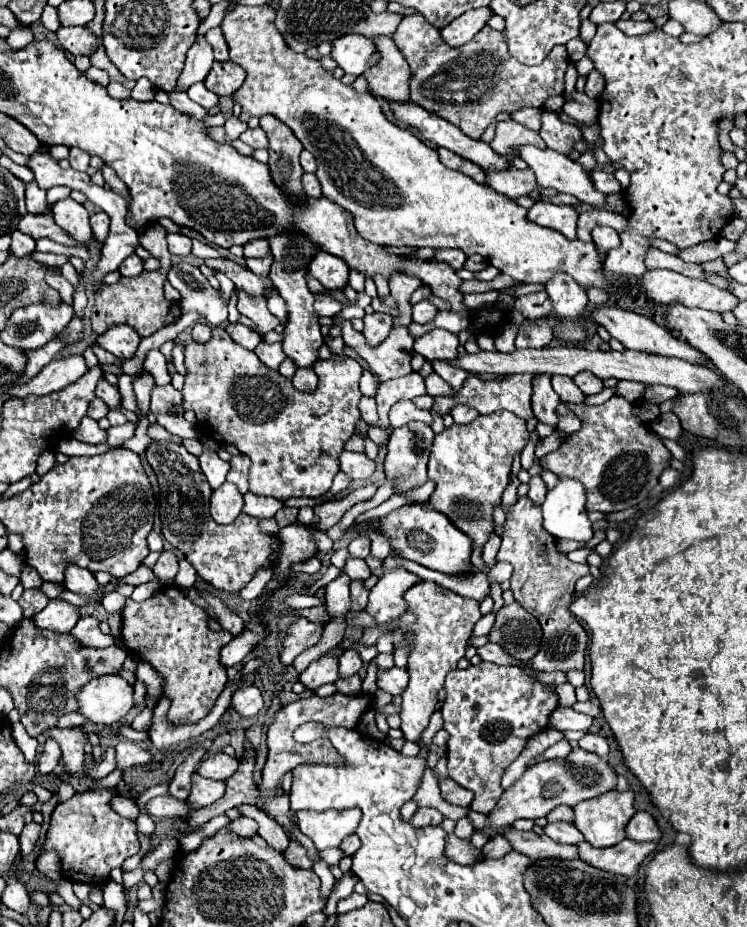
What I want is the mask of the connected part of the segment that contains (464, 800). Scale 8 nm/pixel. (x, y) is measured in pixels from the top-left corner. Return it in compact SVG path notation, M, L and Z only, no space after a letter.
M448 777L440 779L440 791L442 791L442 797L452 805L470 807L470 803L472 803L472 793L468 789L462 789L456 781L452 781Z

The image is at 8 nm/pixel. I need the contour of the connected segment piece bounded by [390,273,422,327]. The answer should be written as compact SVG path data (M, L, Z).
M396 273L390 277L390 295L396 299L400 315L394 317L394 327L406 327L412 323L412 305L410 295L420 287L420 279Z

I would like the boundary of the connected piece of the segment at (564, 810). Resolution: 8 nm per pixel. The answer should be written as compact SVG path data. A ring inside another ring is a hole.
M560 805L558 809L552 809L548 813L548 821L574 821L574 813L572 813L572 807L568 805Z

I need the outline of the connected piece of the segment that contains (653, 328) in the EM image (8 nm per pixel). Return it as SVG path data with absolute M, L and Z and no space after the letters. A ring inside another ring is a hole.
M598 307L592 313L592 319L600 325L604 325L608 329L608 333L618 339L626 349L636 349L636 351L644 351L644 353L654 353L654 355L666 355L666 357L678 357L684 361L690 361L694 365L706 365L708 357L702 355L698 349L694 349L692 345L688 345L686 341L680 341L676 337L672 337L664 327L656 325L652 319L634 313L634 311L624 311L624 309L616 309L616 307Z

